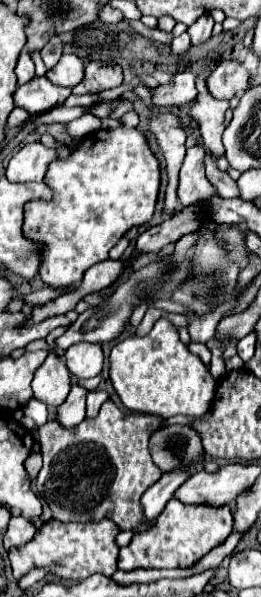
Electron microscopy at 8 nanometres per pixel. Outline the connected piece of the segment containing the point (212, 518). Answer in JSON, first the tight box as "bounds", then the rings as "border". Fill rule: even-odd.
{"bounds":[119,499,233,569],"border":[[[171,499],[165,513],[159,515],[153,529],[137,533],[127,547],[119,551],[119,557],[137,557],[137,569],[175,569],[191,567],[211,549],[221,545],[233,531],[233,515],[229,507],[209,507],[209,505],[185,505],[179,499]]]}

